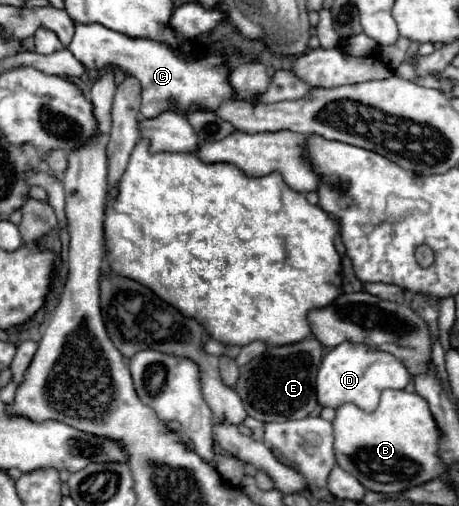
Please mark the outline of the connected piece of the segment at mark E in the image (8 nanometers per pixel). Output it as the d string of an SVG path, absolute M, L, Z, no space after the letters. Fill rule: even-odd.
M309 337L295 345L271 347L263 355L243 365L235 391L241 395L241 401L249 417L259 419L261 423L271 421L281 423L291 419L305 419L307 415L311 415L317 407L315 375L321 359L323 359L323 345L315 337Z

